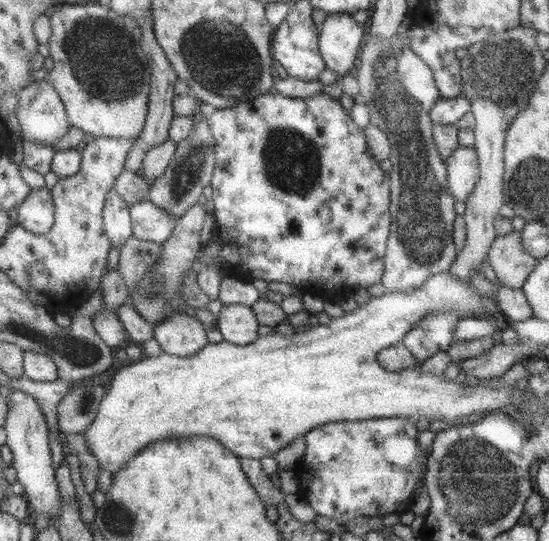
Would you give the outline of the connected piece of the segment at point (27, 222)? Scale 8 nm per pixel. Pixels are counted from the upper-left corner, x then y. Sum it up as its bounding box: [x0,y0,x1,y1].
[19,188,57,234]

